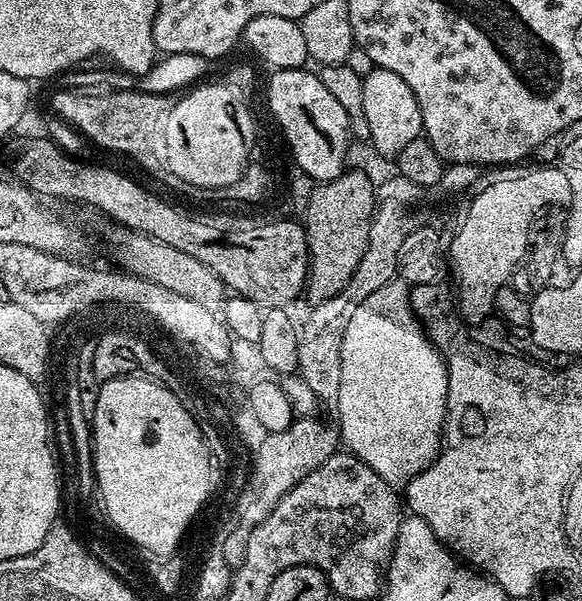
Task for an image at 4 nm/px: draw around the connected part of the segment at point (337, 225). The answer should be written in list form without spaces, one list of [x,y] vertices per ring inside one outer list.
[[[345,169],[342,176],[321,182],[309,196],[308,209],[302,215],[302,225],[308,241],[308,280],[306,298],[315,304],[338,296],[358,268],[367,241],[370,226],[376,214],[377,187],[362,171]]]

